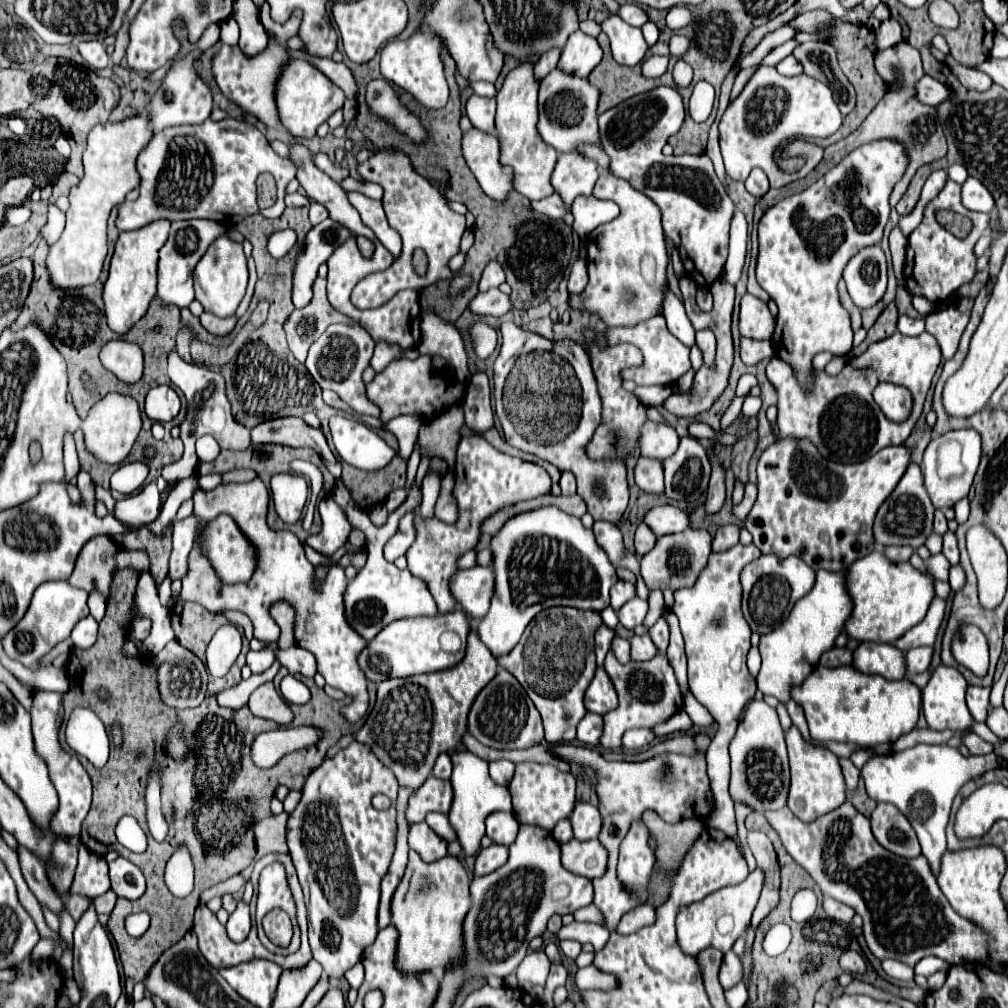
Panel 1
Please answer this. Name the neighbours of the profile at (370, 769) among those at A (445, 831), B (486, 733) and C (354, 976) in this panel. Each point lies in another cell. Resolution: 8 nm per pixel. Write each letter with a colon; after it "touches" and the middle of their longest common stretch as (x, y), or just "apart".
A: apart
B: apart
C: touches (349, 968)

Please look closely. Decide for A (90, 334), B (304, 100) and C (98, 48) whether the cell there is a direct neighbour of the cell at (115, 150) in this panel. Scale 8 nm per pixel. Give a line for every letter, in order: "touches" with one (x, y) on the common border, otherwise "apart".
A: touches (51, 278)
B: apart
C: apart

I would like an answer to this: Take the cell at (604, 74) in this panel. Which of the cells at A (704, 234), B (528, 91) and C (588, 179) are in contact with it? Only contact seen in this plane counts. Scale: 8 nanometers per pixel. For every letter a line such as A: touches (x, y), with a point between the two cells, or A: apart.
A: touches (636, 95)
B: apart
C: apart

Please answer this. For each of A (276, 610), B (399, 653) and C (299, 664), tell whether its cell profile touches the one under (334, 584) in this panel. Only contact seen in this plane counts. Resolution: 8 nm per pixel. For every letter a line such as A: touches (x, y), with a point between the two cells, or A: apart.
A: touches (277, 623)
B: touches (359, 664)
C: touches (311, 653)

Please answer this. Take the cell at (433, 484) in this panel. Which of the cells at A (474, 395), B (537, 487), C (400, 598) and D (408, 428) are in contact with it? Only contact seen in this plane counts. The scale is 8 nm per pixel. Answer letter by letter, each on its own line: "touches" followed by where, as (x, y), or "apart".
A: apart
B: touches (423, 517)
C: touches (421, 498)
D: apart

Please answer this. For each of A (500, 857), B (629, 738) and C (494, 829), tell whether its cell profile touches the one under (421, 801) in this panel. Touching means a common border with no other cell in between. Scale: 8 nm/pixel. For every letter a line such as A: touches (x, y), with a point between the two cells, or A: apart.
A: apart
B: apart
C: apart

